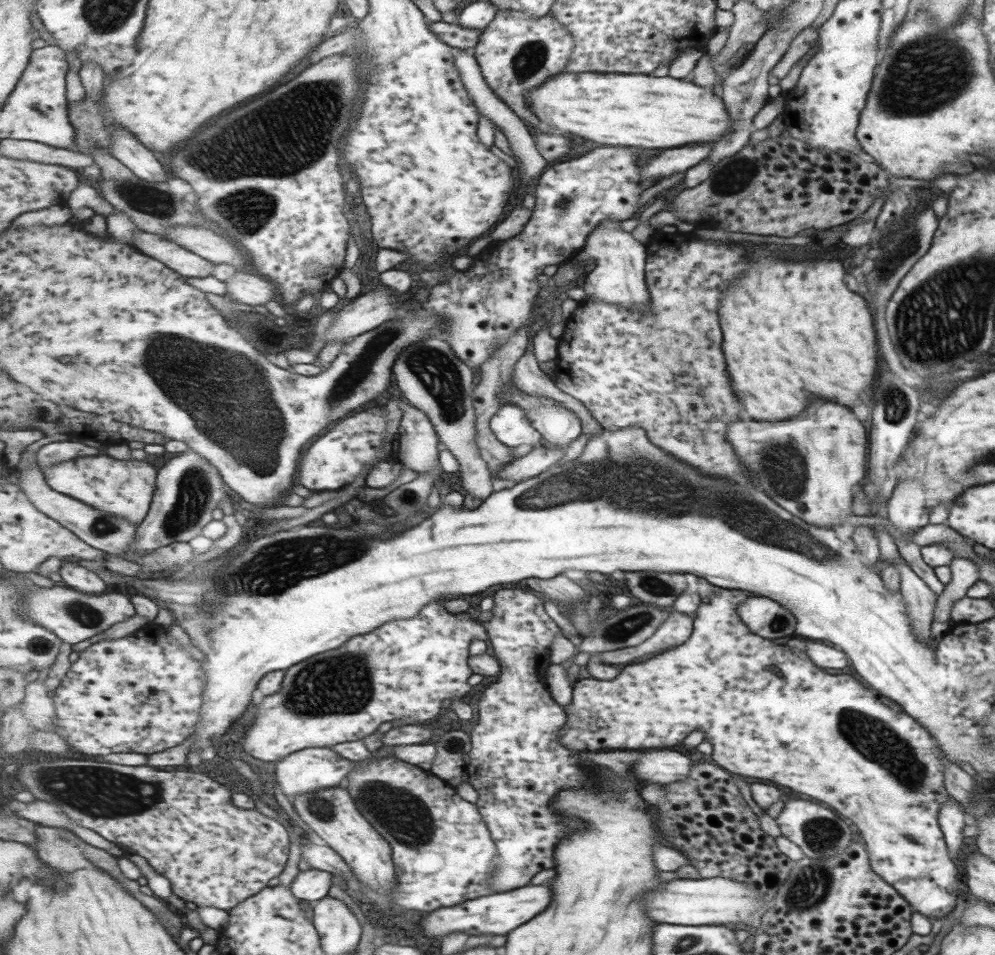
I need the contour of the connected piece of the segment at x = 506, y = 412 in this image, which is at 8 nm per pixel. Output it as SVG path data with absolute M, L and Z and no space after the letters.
M506 403L492 418L491 428L496 437L510 447L529 444L541 446L542 434L534 427L527 411L517 405Z

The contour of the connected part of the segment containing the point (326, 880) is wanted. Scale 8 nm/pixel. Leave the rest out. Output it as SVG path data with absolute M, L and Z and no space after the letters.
M309 869L299 871L291 882L293 894L300 900L320 901L331 890L334 874L327 870Z

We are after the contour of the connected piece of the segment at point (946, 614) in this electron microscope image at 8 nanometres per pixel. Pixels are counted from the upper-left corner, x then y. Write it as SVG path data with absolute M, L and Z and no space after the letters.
M955 557L948 564L951 572L950 582L944 585L944 589L936 597L936 606L933 611L933 621L946 622L950 619L950 610L953 603L969 594L973 584L979 581L978 566L975 561Z

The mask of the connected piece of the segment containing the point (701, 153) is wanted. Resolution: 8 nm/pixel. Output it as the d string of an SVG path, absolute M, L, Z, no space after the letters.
M703 142L701 146L685 146L685 148L671 148L663 150L655 160L649 160L639 168L639 174L643 174L643 188L649 188L653 178L669 177L669 172L683 172L685 168L691 168L699 160L703 160L711 152L713 142Z

